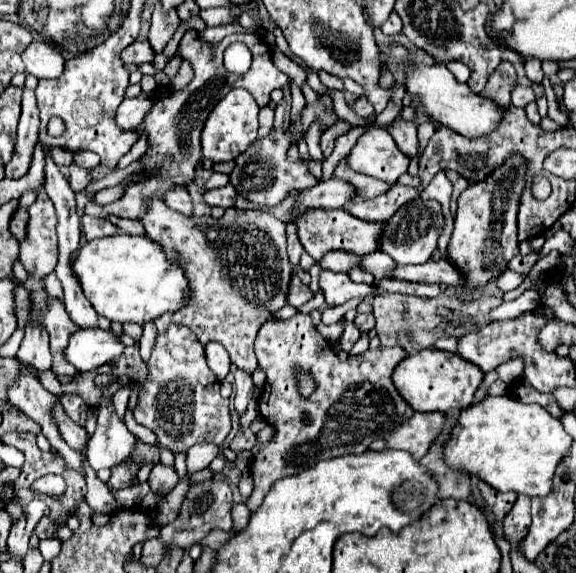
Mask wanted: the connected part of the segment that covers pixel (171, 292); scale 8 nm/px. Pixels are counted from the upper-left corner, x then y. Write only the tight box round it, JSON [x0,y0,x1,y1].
[72,235,188,325]

